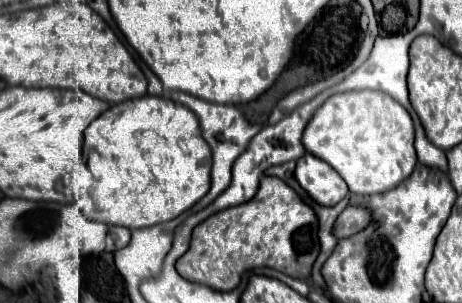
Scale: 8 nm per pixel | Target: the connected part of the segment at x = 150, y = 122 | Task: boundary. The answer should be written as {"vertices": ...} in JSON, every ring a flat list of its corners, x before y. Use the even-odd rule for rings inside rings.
{"vertices":[[144,95,112,105,88,125,84,133,84,147,84,177,82,183,74,187,74,203,92,221,102,221,106,225,122,225,128,229,150,227,178,217,182,211,190,209,200,197,204,197,206,189,210,189,210,147,202,139,198,119,190,109,170,99]]}

